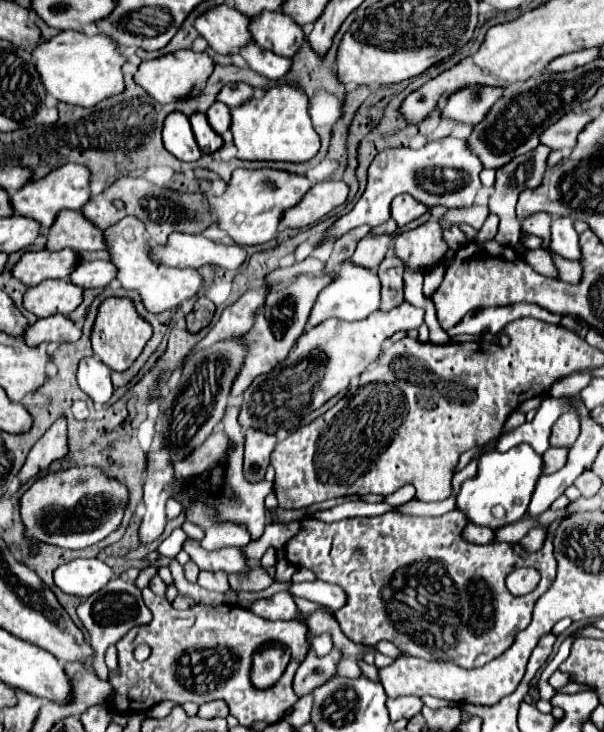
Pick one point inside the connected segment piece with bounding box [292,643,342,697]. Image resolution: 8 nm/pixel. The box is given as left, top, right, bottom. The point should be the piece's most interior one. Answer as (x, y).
(314, 671)

